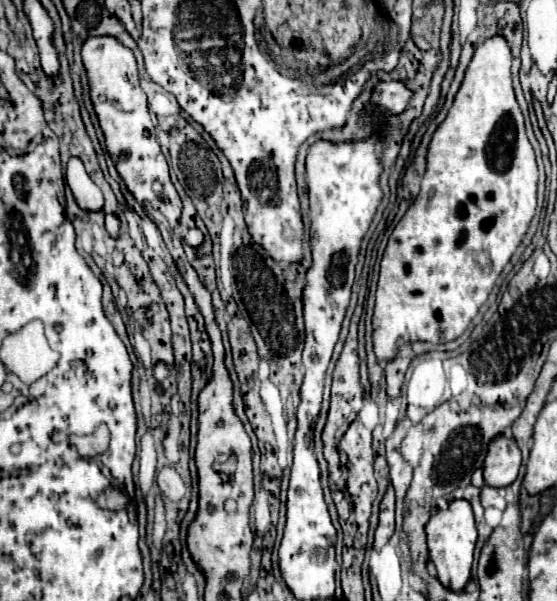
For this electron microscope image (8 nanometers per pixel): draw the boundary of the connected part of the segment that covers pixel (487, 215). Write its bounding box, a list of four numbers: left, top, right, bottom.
[372,35,538,363]

